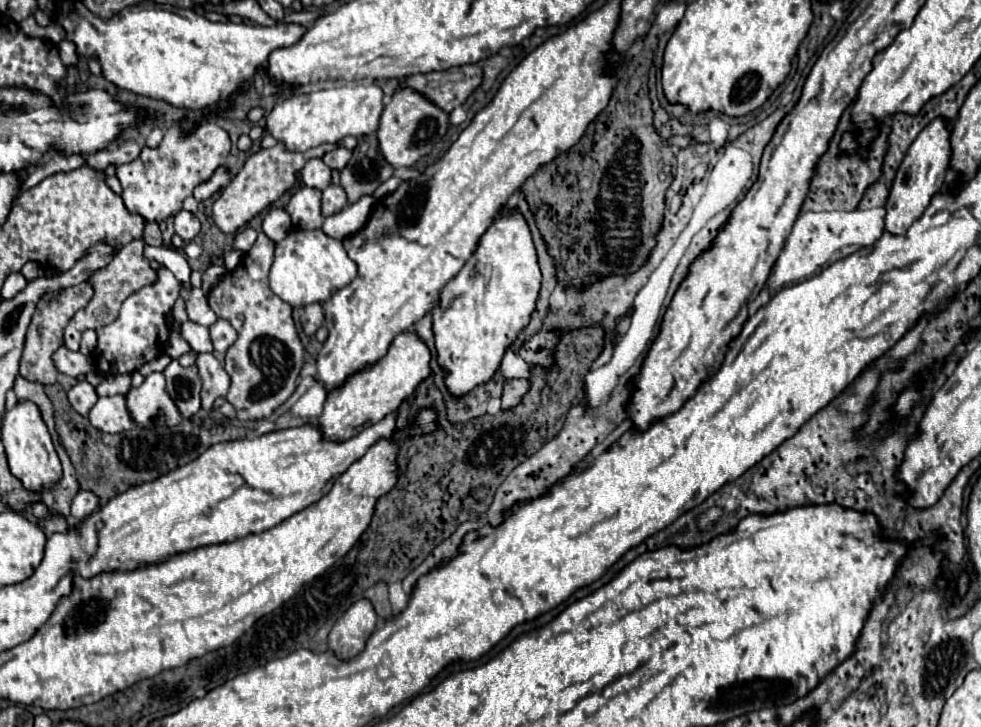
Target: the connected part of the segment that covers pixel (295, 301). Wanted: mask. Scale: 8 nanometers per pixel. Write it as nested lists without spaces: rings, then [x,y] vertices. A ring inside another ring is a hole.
[[[294,229],[276,245],[276,257],[270,267],[270,289],[292,307],[302,307],[310,303],[326,301],[334,291],[346,287],[350,279],[358,273],[354,261],[346,255],[342,241],[328,237],[322,229],[302,231]]]

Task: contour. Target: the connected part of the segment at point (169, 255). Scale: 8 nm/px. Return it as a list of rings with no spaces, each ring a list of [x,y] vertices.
[[[150,245],[144,249],[144,255],[146,255],[148,259],[160,261],[166,269],[170,269],[170,271],[180,279],[180,283],[182,283],[184,289],[190,289],[190,287],[192,287],[192,285],[190,285],[190,273],[192,273],[192,269],[190,269],[190,265],[188,265],[188,261],[186,261],[184,255],[180,255],[180,253],[172,251],[172,249],[150,247]]]

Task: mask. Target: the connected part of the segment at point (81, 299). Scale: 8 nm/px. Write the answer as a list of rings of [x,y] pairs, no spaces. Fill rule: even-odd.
[[[80,283],[76,287],[66,287],[56,291],[48,291],[40,297],[40,301],[36,303],[36,311],[32,315],[28,333],[26,333],[26,343],[24,343],[24,353],[22,353],[22,361],[20,361],[20,375],[24,379],[30,381],[38,381],[42,385],[54,385],[56,383],[56,367],[52,363],[52,353],[60,347],[60,339],[62,339],[62,331],[66,327],[66,323],[74,317],[74,313],[82,307],[88,305],[88,301],[92,299],[94,289],[90,287],[90,283]]]

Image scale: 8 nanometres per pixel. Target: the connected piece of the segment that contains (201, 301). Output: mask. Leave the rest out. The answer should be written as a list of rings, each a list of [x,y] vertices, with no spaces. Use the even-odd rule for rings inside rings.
[[[192,287],[190,291],[184,291],[182,289],[182,299],[186,301],[188,317],[194,323],[200,323],[200,325],[210,327],[218,319],[214,315],[214,311],[208,307],[208,299],[206,299],[206,293],[202,289],[196,289],[196,287]]]

